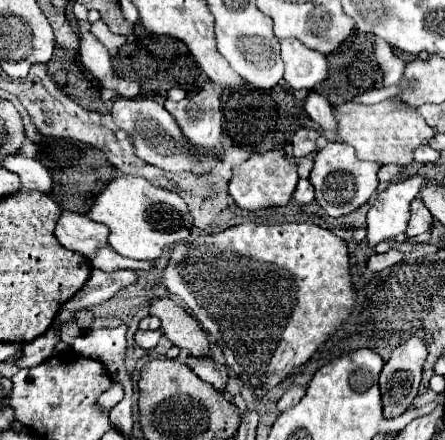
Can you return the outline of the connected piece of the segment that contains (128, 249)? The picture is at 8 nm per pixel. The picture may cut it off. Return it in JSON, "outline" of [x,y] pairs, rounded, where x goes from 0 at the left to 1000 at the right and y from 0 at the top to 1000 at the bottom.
{"outline":[[[265,398],[252,407],[207,466],[202,498],[234,507],[247,520],[247,557],[261,575],[288,589],[355,589],[396,552],[418,548],[436,516],[431,484],[413,452],[387,434],[333,416],[324,402]]]}

